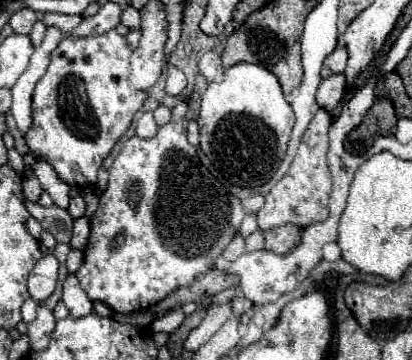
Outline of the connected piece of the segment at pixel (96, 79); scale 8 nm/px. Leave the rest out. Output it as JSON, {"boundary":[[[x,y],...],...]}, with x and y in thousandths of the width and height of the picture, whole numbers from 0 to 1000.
{"boundary":[[[269,81],[269,86],[250,92],[250,97],[235,97],[235,103],[201,103],[201,108],[153,103],[153,114],[143,119],[143,131],[138,131],[138,136],[129,142],[129,153],[124,153],[124,181],[119,181],[114,203],[95,219],[95,231],[90,231],[90,242],[85,242],[85,258],[80,258],[80,353],[75,353],[75,364],[61,375],[66,403],[70,403],[70,414],[75,414],[75,425],[80,425],[85,436],[100,436],[100,442],[119,447],[119,453],[133,464],[138,486],[143,486],[158,508],[167,508],[167,514],[182,514],[182,519],[231,514],[231,508],[235,508],[235,475],[240,475],[250,442],[255,442],[255,436],[265,431],[265,419],[274,414],[274,403],[286,397],[299,375],[313,375],[313,381],[318,381],[328,372],[330,344],[325,342],[333,342],[328,322],[335,314],[340,317],[340,311],[371,311],[386,292],[398,292],[417,303],[434,275],[432,269],[403,261],[398,244],[376,244],[376,239],[357,253],[323,253],[318,236],[313,236],[313,164],[320,147],[323,136],[316,125],[308,125],[303,103],[289,97],[279,81]]]}

